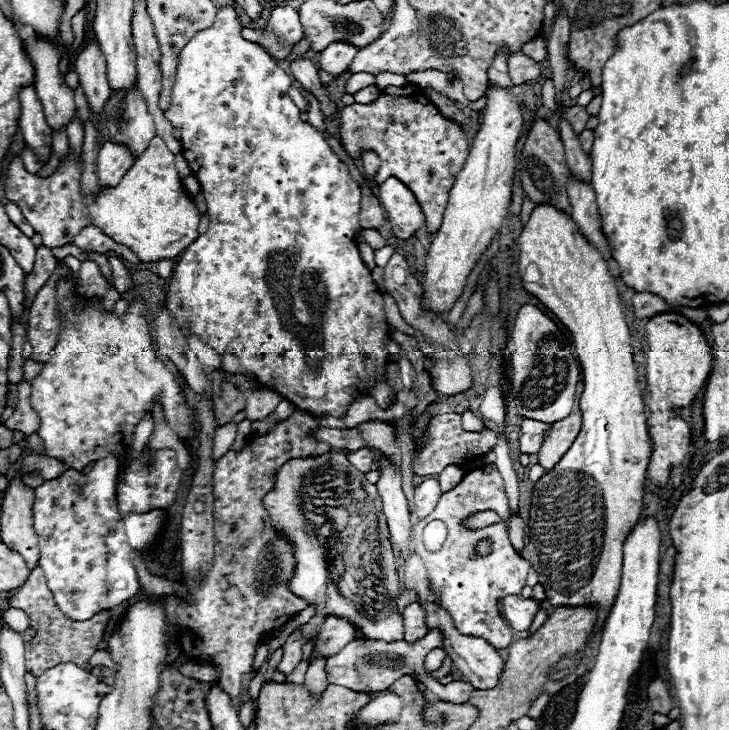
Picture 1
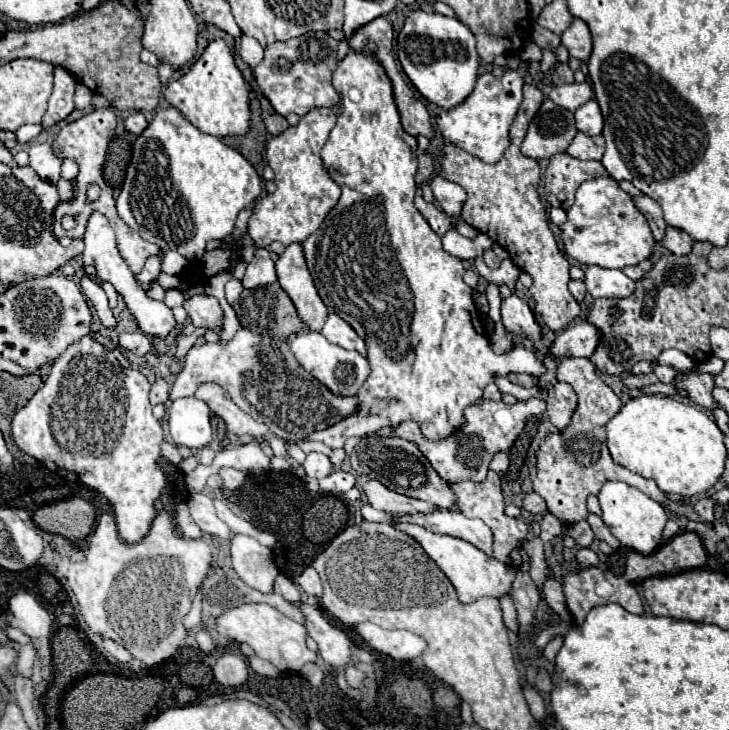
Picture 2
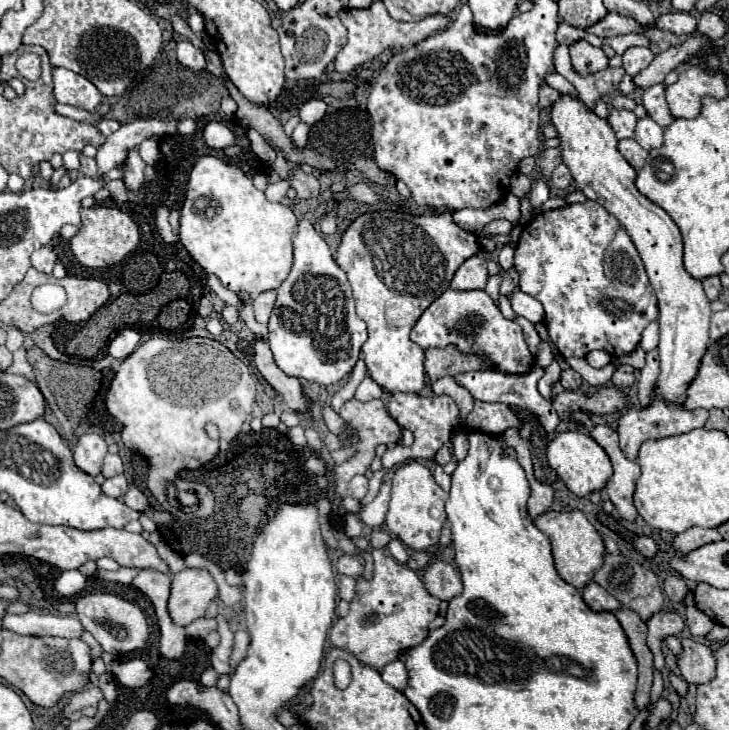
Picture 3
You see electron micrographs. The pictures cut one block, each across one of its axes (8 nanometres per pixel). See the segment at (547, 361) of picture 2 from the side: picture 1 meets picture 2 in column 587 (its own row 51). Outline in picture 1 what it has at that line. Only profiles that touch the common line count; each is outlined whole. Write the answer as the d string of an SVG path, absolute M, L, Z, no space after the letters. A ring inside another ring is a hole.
M332 42L320 52L318 68L324 68L326 72L338 76L348 68L348 64L354 60L356 52L358 52L358 48L348 42Z

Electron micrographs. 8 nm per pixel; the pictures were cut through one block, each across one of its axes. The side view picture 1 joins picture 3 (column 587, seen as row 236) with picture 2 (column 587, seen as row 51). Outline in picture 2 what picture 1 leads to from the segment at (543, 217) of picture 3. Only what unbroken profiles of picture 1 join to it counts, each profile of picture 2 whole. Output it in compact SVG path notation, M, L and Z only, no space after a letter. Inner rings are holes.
M596 178L580 184L574 204L566 210L568 220L562 226L566 254L580 264L598 264L602 268L624 268L646 260L652 254L654 236L648 220L638 212L632 196L616 180Z

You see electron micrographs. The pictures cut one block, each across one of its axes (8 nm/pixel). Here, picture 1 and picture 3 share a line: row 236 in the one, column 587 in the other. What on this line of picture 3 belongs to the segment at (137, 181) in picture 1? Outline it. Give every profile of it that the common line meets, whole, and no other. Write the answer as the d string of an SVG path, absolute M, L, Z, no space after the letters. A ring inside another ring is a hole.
M580 40L580 42L572 44L570 46L570 56L572 56L574 70L582 76L588 76L588 74L594 74L598 70L608 68L608 58L602 52L602 48L596 48L596 46L588 44L586 40ZM562 96L556 104L552 104L550 116L558 130L558 136L562 138L562 158L576 182L576 188L582 190L590 200L602 204L624 224L628 236L640 252L650 284L658 296L660 374L654 384L654 396L646 408L628 406L620 414L616 430L620 436L620 450L628 460L636 460L642 442L684 434L694 428L704 428L708 420L708 410L686 410L682 408L682 404L686 400L686 388L698 374L702 356L710 344L710 300L702 290L702 282L692 278L682 264L682 236L674 220L660 206L656 206L636 190L636 170L618 152L618 138L614 136L610 124L588 110L578 98L570 96Z

